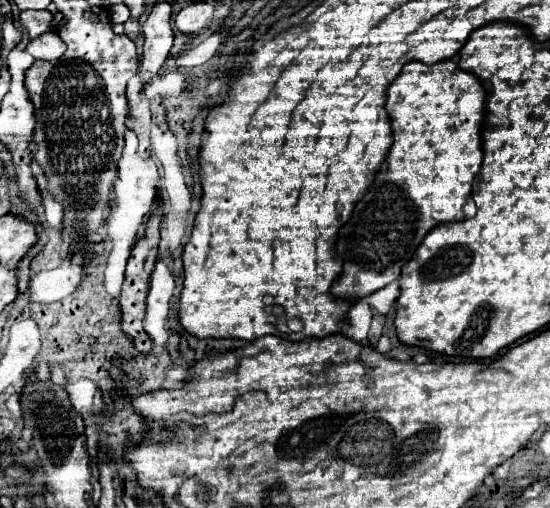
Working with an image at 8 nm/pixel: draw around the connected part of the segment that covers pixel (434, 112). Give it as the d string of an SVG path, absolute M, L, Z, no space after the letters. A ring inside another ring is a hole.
M445 59L433 65L411 61L403 65L401 75L387 89L387 113L391 117L393 143L381 169L375 173L371 187L357 201L353 215L339 229L335 241L335 255L343 263L343 271L329 291L337 299L361 299L377 289L389 285L401 275L405 263L409 263L425 239L425 235L447 221L465 219L463 205L471 195L475 173L481 169L481 123L485 119L485 89L481 81L463 71L457 61Z

